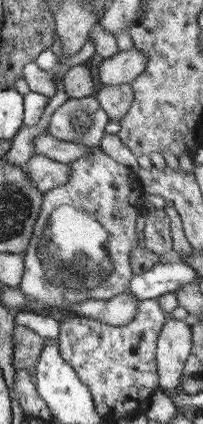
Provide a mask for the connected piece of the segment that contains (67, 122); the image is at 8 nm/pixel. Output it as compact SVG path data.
M96 97L84 99L68 99L62 107L52 115L52 125L48 127L48 135L62 141L82 141L86 145L100 145L106 135L106 125L110 117L102 109Z

